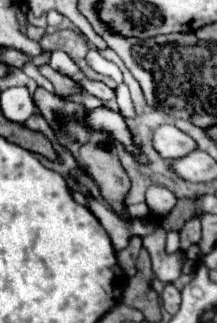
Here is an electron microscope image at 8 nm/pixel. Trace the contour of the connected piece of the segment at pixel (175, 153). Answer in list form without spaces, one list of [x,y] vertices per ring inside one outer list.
[[[162,125],[154,131],[152,145],[156,153],[164,159],[180,159],[180,155],[188,155],[192,147],[196,147],[194,139],[190,139],[186,133],[176,129],[174,125]]]

